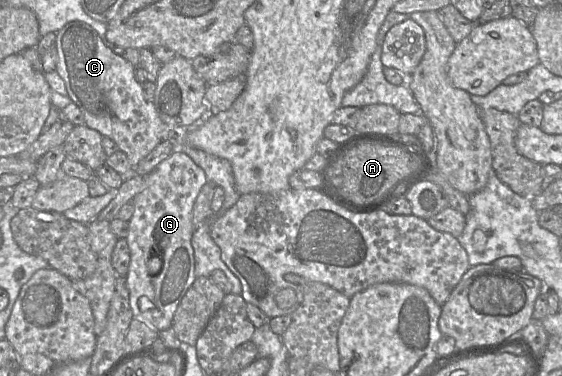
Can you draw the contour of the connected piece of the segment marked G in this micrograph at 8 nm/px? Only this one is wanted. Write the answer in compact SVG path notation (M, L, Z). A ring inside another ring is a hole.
M174 151L145 177L146 187L134 199L134 212L130 219L127 244L130 249L130 265L126 277L129 303L133 318L143 321L158 332L172 327L174 313L195 279L194 250L191 244L193 232L192 211L201 188L208 182L206 173L185 153ZM147 297L152 307L140 311L138 300Z

